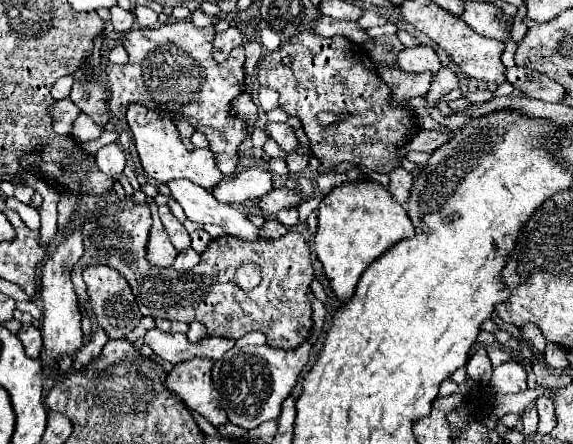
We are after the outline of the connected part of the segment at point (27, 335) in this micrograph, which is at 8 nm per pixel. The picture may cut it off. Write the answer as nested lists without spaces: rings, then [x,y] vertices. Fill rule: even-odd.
[[[22,325],[22,329],[18,331],[18,339],[24,345],[24,351],[28,357],[38,359],[40,351],[42,351],[42,333],[40,329],[32,327],[32,325]]]

